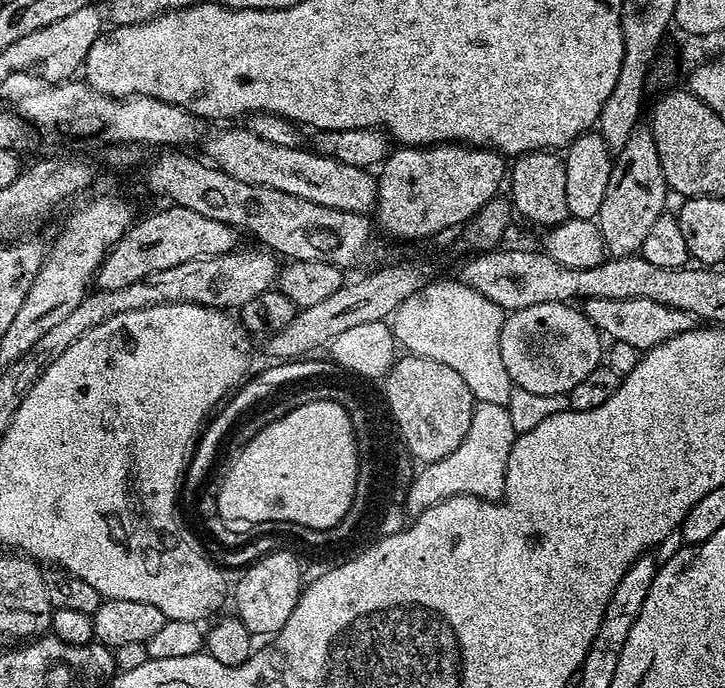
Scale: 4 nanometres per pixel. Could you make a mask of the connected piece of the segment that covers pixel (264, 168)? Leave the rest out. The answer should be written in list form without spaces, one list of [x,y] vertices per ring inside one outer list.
[[[228,126],[225,132],[212,132],[204,140],[203,159],[212,167],[222,170],[226,174],[230,174],[230,178],[238,178],[238,182],[250,182],[254,186],[270,186],[270,190],[282,190],[282,194],[294,194],[294,198],[306,198],[306,202],[314,202],[318,206],[330,206],[338,210],[350,210],[351,212],[362,212],[365,214],[371,213],[376,207],[376,181],[377,177],[373,175],[367,168],[359,168],[358,166],[346,166],[346,162],[338,162],[329,156],[318,154],[315,150],[304,149],[304,146],[291,148],[290,146],[274,146],[274,142],[266,142],[266,138],[258,138],[258,134],[249,131],[246,126],[240,128],[232,128],[236,126]]]

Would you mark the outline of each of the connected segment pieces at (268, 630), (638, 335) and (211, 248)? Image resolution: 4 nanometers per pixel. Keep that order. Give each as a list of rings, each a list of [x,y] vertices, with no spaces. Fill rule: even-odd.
[[[270,552],[247,565],[236,584],[235,615],[256,638],[271,637],[286,626],[286,618],[294,614],[294,606],[298,606],[302,591],[299,558],[292,552]]]
[[[594,298],[583,301],[582,311],[609,341],[626,342],[639,350],[653,348],[697,327],[698,319],[686,310],[672,309],[646,298]],[[609,336],[609,338],[608,338]]]
[[[164,206],[161,212],[148,216],[145,220],[137,219],[126,234],[106,254],[106,258],[96,271],[95,287],[99,291],[122,290],[130,282],[138,282],[158,270],[170,270],[170,266],[182,266],[194,258],[206,258],[234,252],[238,247],[238,233],[235,228],[226,226],[226,222],[214,222],[194,210],[175,206]]]

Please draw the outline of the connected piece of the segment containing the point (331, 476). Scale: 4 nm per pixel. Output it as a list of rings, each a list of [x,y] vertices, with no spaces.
[[[336,400],[308,401],[305,404],[299,404],[297,408],[292,408],[270,426],[266,426],[254,438],[250,438],[247,446],[239,449],[235,453],[236,461],[228,468],[228,473],[224,476],[224,481],[220,484],[220,490],[215,493],[217,500],[217,510],[219,519],[223,521],[238,522],[241,520],[244,524],[271,524],[277,526],[280,523],[292,522],[301,523],[302,526],[315,528],[318,531],[325,531],[335,526],[350,510],[351,502],[355,499],[356,473],[358,467],[358,451],[355,438],[355,430],[352,428],[351,419],[345,410],[343,403]]]

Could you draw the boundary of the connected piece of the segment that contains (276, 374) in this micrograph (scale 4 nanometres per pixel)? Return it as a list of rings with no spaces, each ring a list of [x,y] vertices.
[[[297,358],[291,362],[273,363],[271,365],[273,368],[262,369],[253,380],[251,380],[251,378],[245,379],[243,383],[227,397],[226,403],[207,421],[206,427],[201,431],[197,439],[192,458],[188,462],[188,471],[185,472],[182,477],[182,488],[185,493],[194,492],[193,494],[196,494],[201,491],[202,486],[200,486],[200,483],[207,478],[208,471],[211,470],[212,463],[216,460],[216,451],[219,450],[220,443],[222,443],[223,440],[225,443],[226,437],[231,433],[234,425],[245,413],[255,409],[261,402],[267,401],[273,394],[279,393],[281,389],[283,389],[280,388],[283,384],[292,384],[295,380],[306,379],[307,376],[322,376],[318,378],[326,377],[324,375],[328,372],[329,361],[327,359],[325,359],[326,361],[312,359],[316,358]]]

